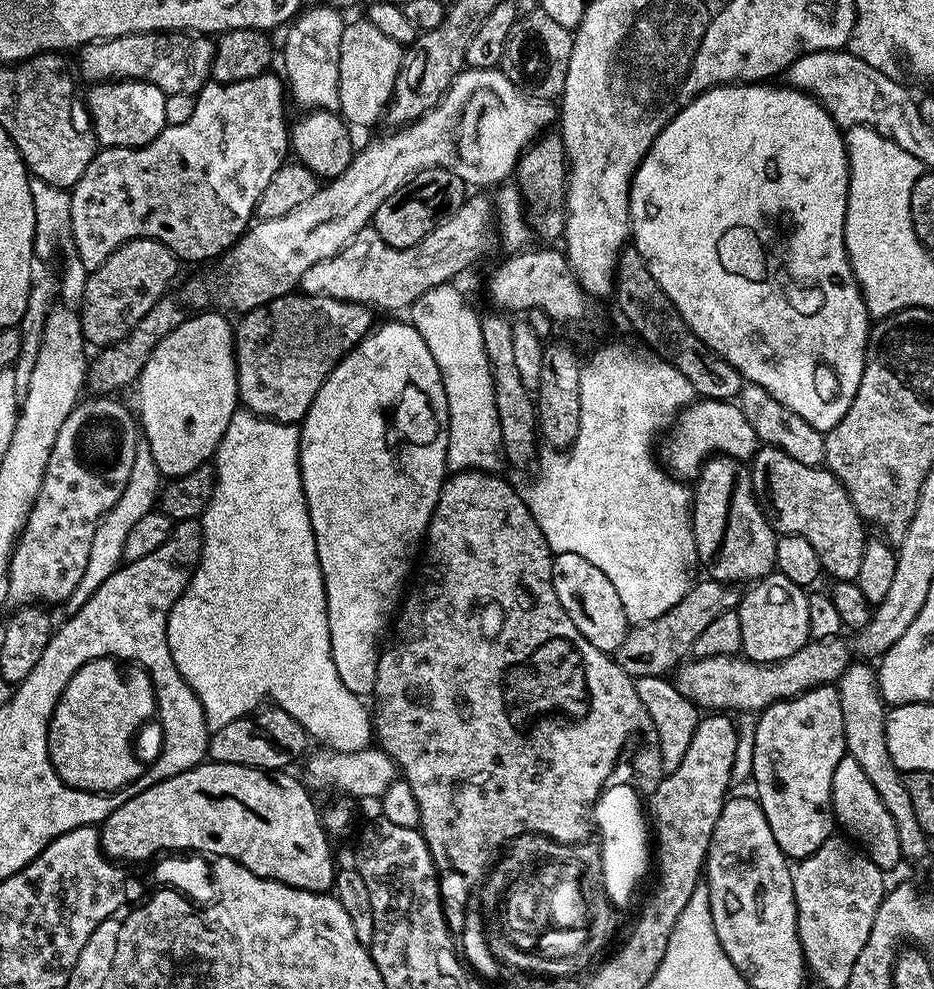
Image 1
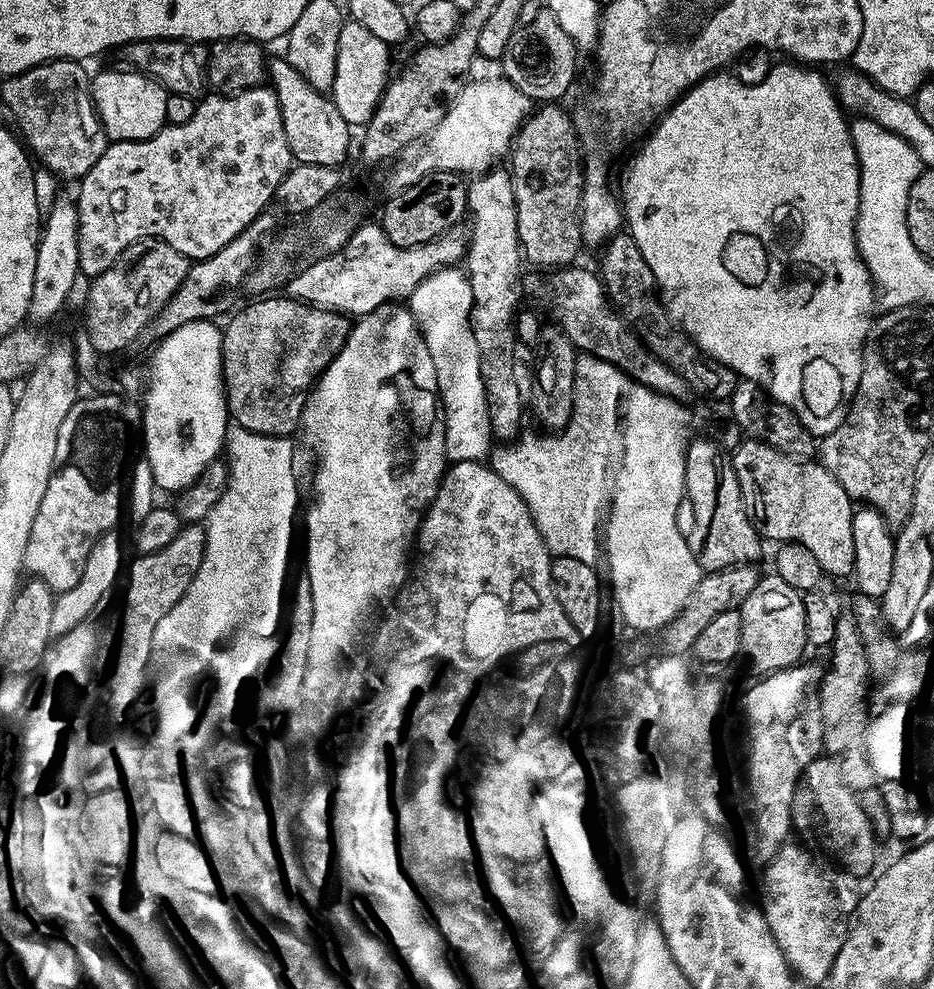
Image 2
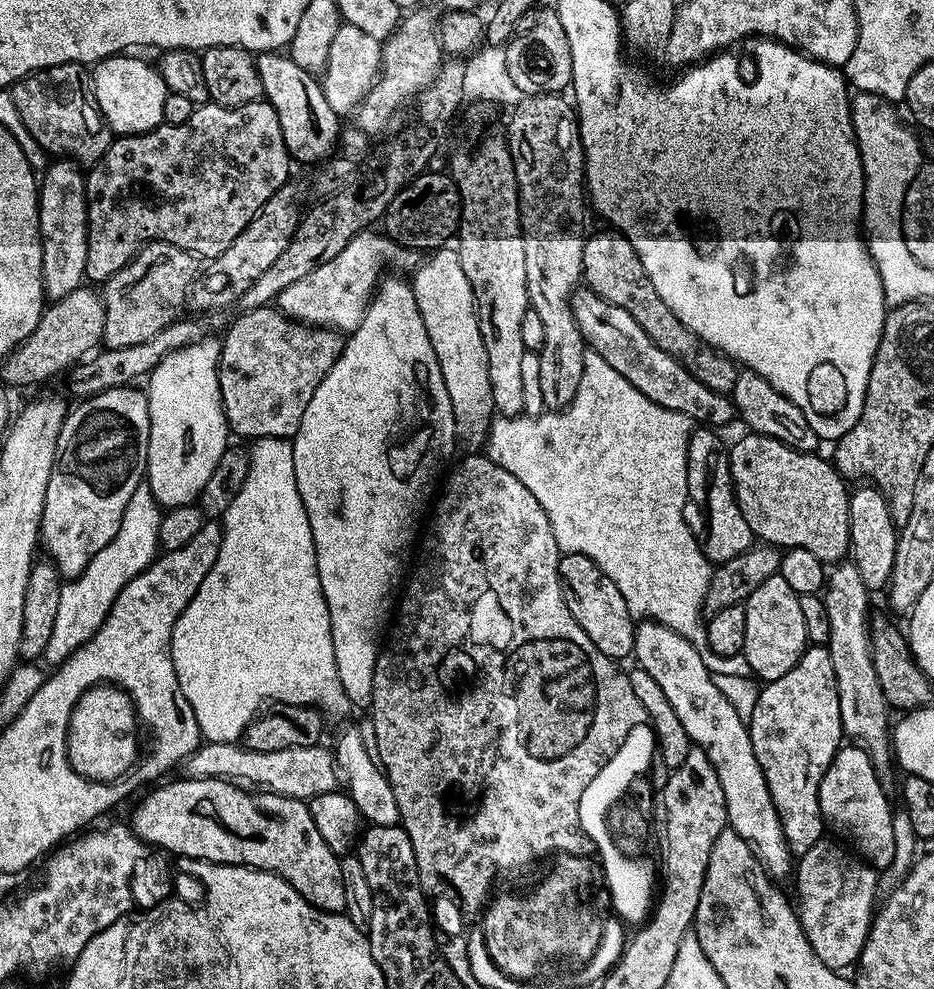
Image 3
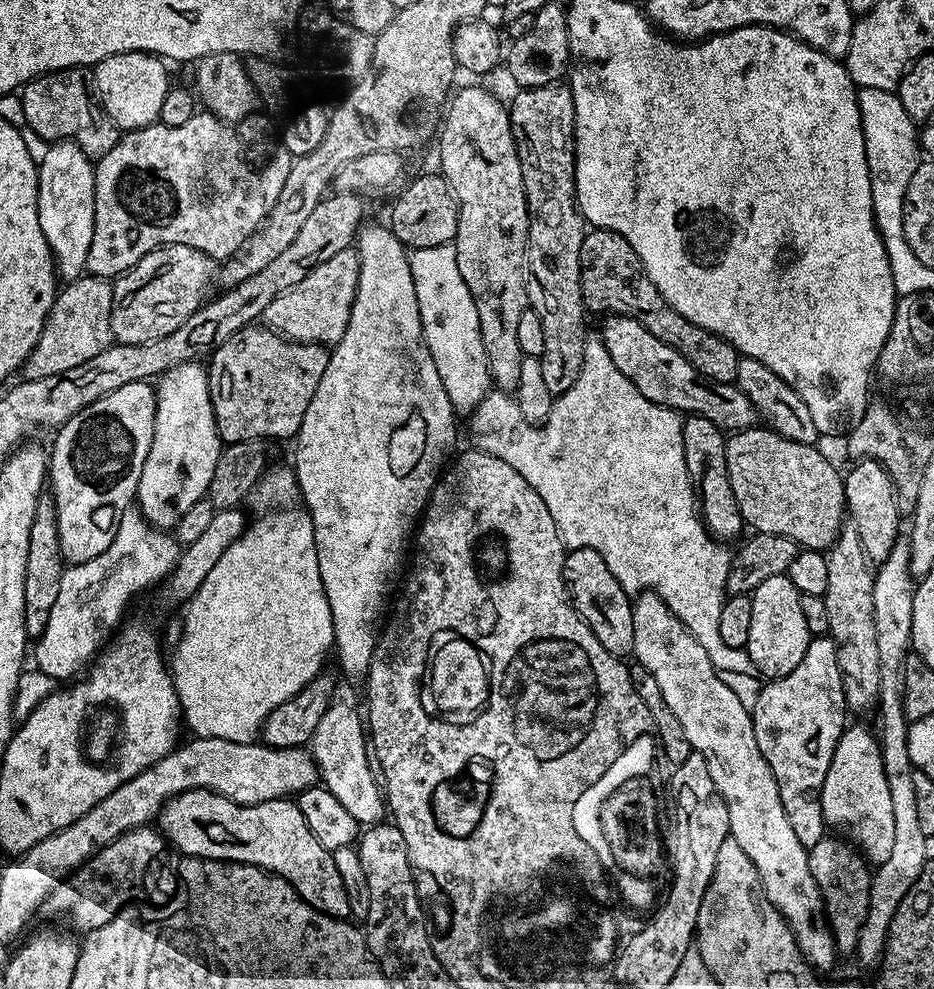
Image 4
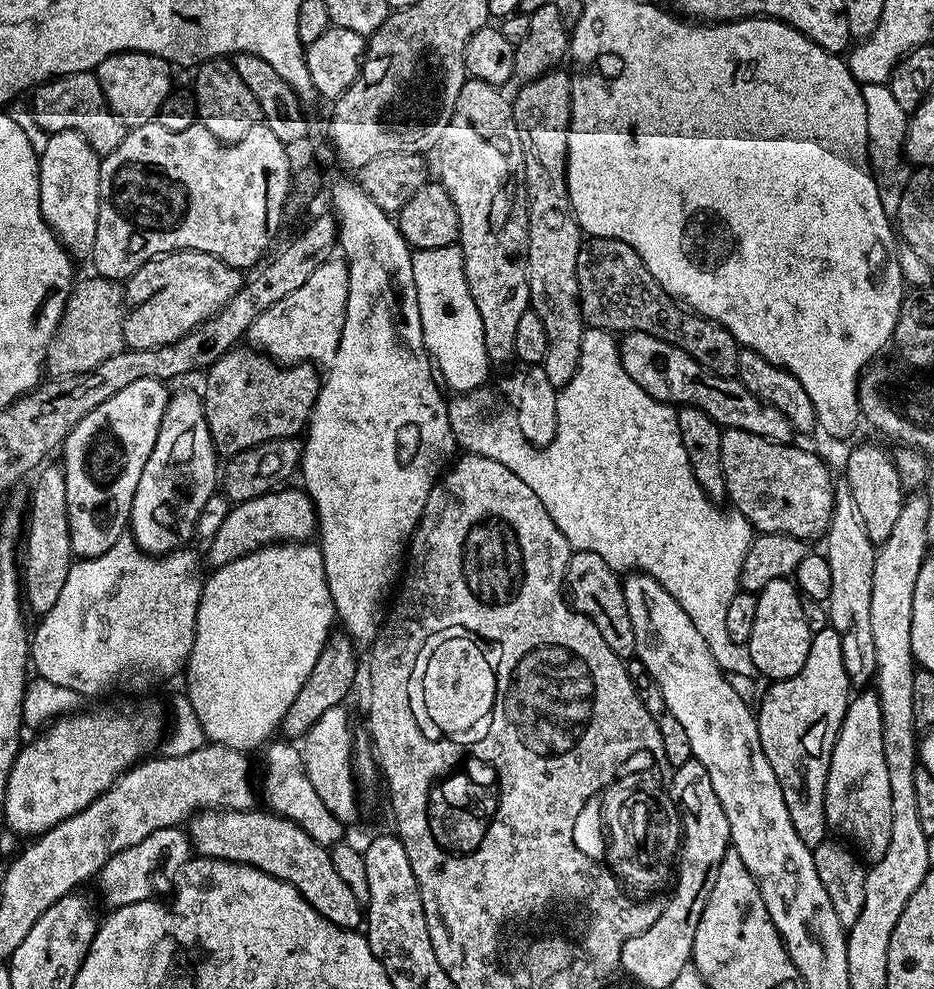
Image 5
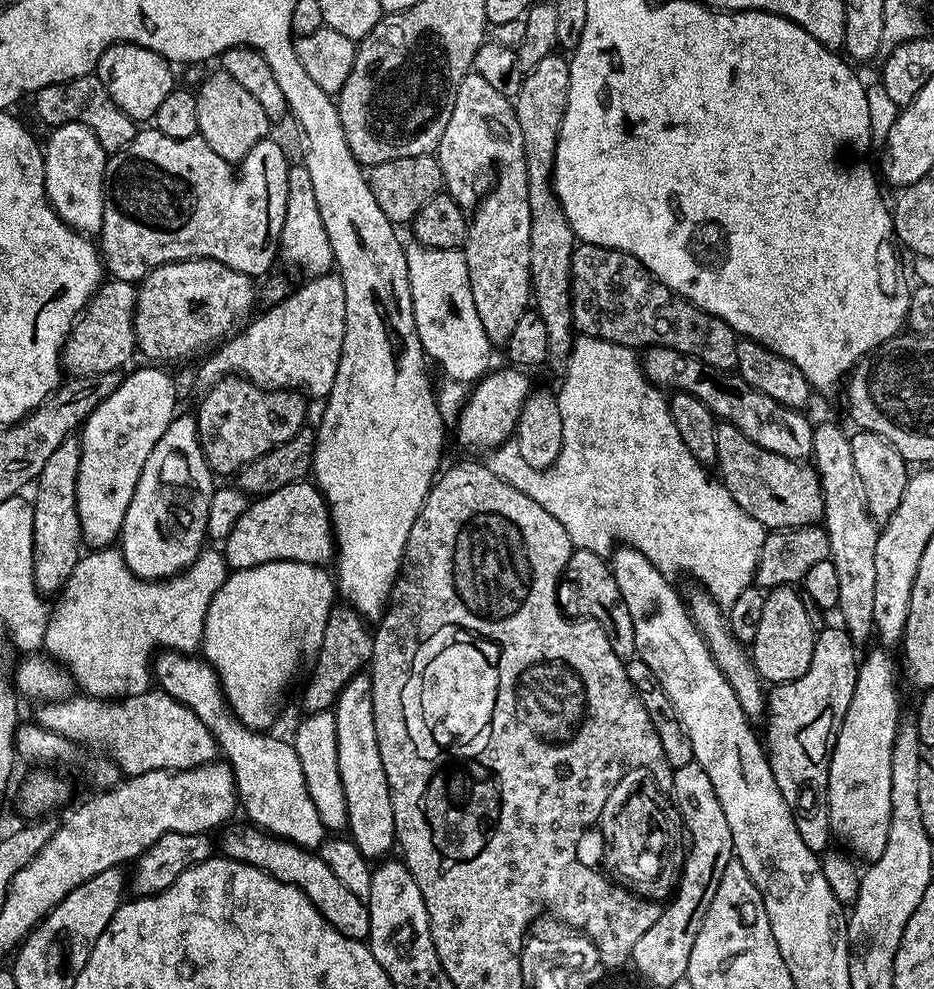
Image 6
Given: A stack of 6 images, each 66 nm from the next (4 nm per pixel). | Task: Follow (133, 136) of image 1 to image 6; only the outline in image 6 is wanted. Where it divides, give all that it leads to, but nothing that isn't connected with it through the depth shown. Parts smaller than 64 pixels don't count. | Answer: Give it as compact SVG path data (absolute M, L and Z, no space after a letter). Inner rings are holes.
M115 44L102 54L102 58L96 63L94 75L102 82L102 86L106 86L106 94L114 98L114 106L118 106L118 110L122 110L132 120L143 122L155 117L166 94L172 92L172 71L174 68L170 61L154 50L137 44Z

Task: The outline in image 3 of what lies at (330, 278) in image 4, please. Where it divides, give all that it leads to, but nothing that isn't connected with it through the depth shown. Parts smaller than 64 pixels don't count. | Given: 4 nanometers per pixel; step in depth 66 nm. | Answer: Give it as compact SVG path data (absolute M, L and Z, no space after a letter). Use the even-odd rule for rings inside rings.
M359 232L354 238L350 238L350 242L346 242L344 249L336 257L330 258L330 262L322 262L322 266L310 270L310 274L298 278L298 282L286 286L286 290L278 293L274 301L275 307L299 324L334 328L341 334L352 333L364 317L372 293L382 279L385 271L383 268L389 264L392 267L389 269L392 270L411 269L417 263L417 253L413 249L397 244L387 234L377 232Z

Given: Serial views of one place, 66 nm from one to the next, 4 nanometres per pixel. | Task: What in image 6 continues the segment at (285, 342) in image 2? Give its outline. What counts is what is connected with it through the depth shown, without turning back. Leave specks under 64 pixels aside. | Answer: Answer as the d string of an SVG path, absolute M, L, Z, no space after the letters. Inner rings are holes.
M235 374L224 376L213 388L207 389L200 400L200 409L194 412L196 417L196 432L200 435L202 454L206 458L208 467L217 477L239 473L241 468L254 462L262 454L290 442L300 429L305 427L308 416L309 401L296 390L277 390L274 388L260 388L251 384L249 380Z

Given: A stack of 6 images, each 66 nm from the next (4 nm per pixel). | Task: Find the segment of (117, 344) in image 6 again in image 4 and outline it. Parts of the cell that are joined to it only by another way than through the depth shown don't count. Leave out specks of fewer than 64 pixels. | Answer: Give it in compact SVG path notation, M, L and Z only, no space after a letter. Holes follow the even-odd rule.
M85 274L78 280L65 283L52 304L34 350L24 363L23 379L50 378L50 374L74 370L74 366L82 366L82 362L90 362L90 358L102 354L102 350L113 343L111 313L112 284L105 277Z

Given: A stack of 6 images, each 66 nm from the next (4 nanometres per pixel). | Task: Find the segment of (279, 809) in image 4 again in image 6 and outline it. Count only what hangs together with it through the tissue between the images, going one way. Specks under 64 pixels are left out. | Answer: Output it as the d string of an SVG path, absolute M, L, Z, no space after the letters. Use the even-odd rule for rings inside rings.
M247 827L227 829L229 832L224 836L223 855L229 860L241 860L243 864L260 868L274 878L294 885L298 890L302 890L302 894L306 894L306 898L310 898L312 905L319 910L320 916L326 918L326 922L330 922L330 926L334 926L338 934L342 934L347 940L367 941L370 934L367 903L350 894L350 890L346 890L342 882L338 882L338 877L331 872L330 866L326 866L326 862L322 862L319 854L289 840L282 840L279 836L271 835L263 828Z

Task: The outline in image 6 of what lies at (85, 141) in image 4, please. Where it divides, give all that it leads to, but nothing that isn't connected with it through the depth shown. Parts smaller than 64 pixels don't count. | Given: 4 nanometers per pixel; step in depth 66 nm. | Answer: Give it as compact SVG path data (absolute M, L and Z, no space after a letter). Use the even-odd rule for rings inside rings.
M94 74L58 82L54 86L46 86L40 92L35 93L35 100L36 112L48 123L48 126L61 124L86 126L109 154L120 152L126 146L130 146L130 142L134 142L136 137L137 121L132 120L122 110L118 110L118 106L114 106L114 98L106 94L106 86L102 86L102 82Z

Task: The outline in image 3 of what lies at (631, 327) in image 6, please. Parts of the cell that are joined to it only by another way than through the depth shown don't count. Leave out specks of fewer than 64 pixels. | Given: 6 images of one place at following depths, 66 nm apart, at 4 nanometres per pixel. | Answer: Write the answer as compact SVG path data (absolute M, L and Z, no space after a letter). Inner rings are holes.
M607 231L596 232L593 236L591 233L584 241L583 283L592 288L594 294L606 298L606 302L614 306L622 306L622 310L629 312L634 322L638 322L638 326L642 326L642 330L650 334L654 343L662 346L662 350L666 350L670 358L686 366L686 370L690 370L690 374L694 374L698 382L710 386L710 390L715 392L731 393L741 371L736 361L725 356L718 349L711 348L702 338L698 338L698 334L694 334L694 330L678 322L674 310L670 310L670 306L662 302L658 290L654 290L654 282L650 282L650 274L646 274L646 266L642 266L642 258L638 258L634 246L630 246L630 242L621 232Z

